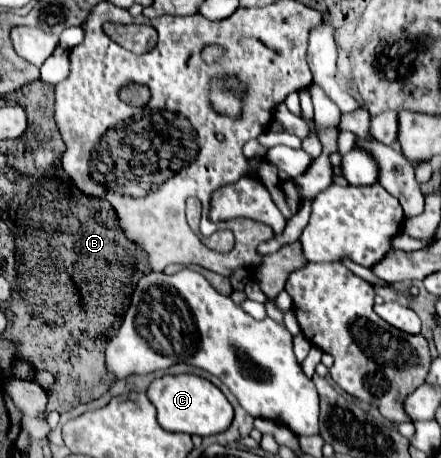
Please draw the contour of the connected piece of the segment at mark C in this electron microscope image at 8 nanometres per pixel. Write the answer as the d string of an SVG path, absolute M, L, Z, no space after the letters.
M193 373L163 375L155 379L147 389L149 401L157 409L157 421L165 431L189 433L189 435L217 435L225 431L233 421L233 407L227 397L209 379Z

